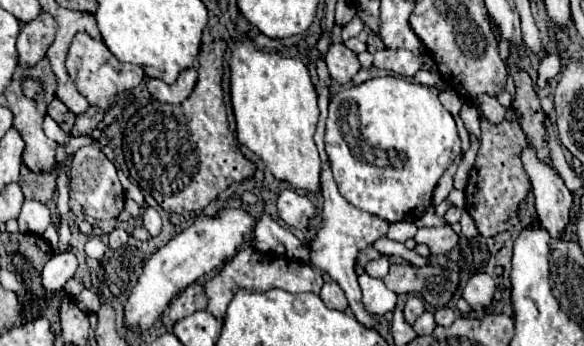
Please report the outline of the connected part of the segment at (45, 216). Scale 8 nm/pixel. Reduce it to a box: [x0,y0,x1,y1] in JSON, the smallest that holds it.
[18,199,52,235]

